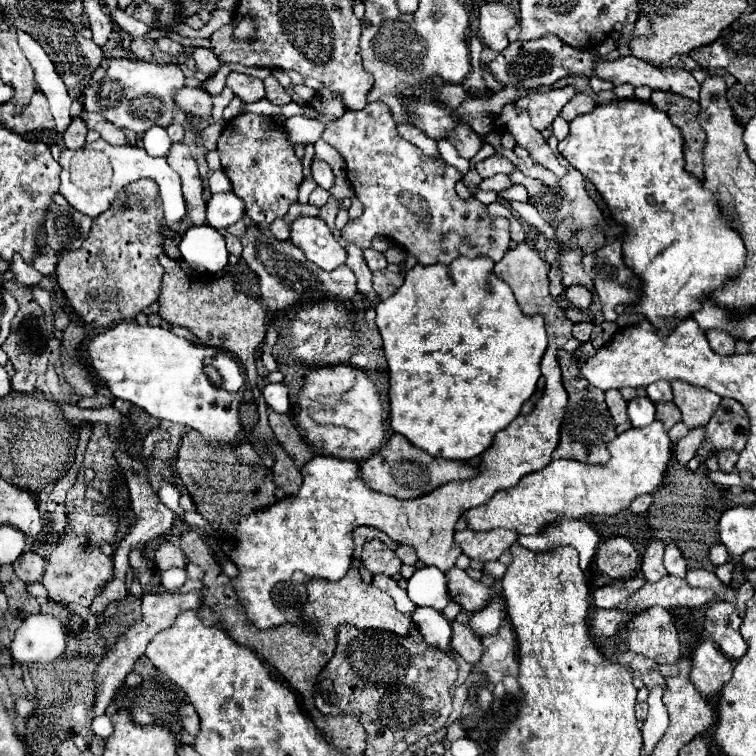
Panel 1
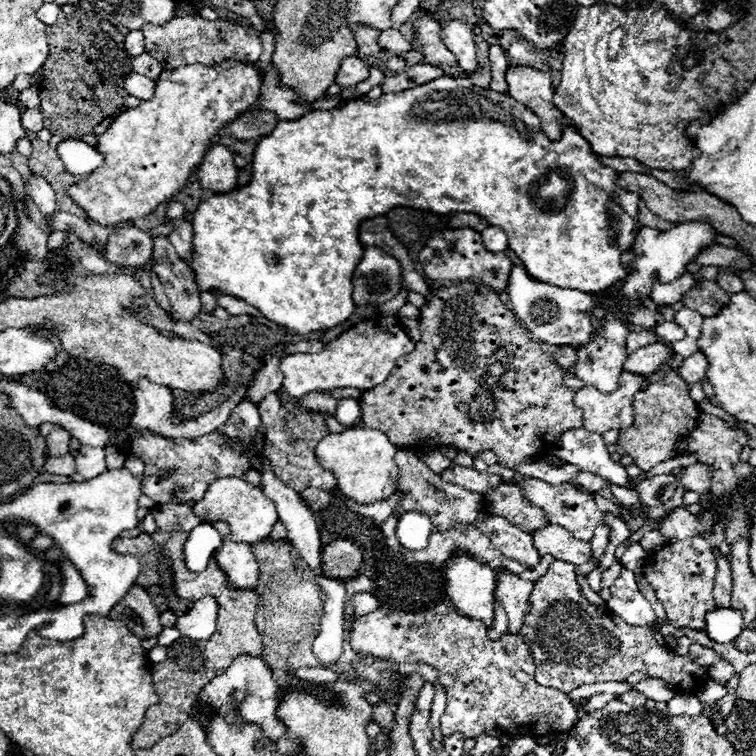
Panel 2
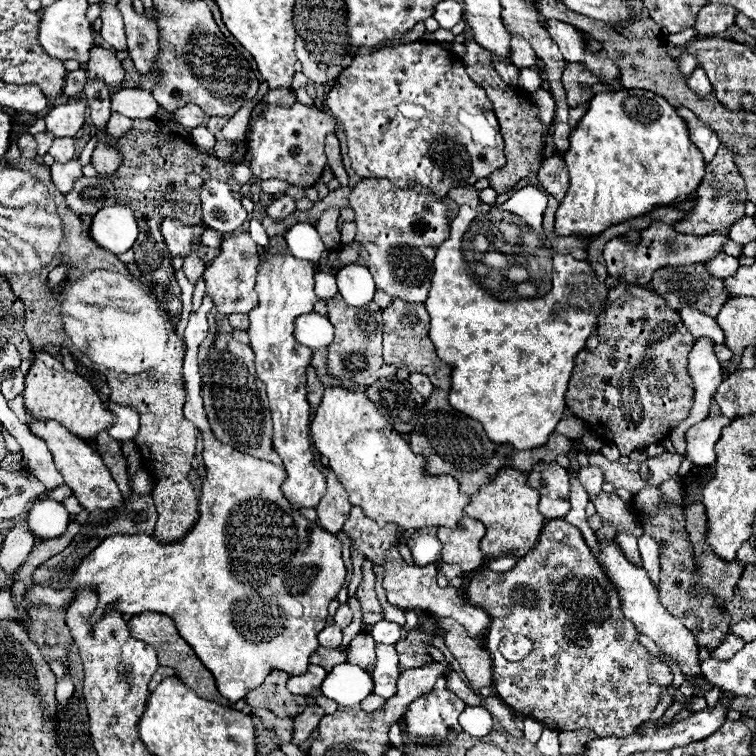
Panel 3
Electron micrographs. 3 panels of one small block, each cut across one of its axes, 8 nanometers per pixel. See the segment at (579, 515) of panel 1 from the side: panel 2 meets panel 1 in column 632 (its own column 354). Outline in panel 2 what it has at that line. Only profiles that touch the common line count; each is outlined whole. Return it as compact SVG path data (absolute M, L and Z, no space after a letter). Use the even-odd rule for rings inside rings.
M356 426L338 434L328 434L318 442L314 454L322 468L334 474L338 490L344 496L356 500L358 504L372 504L382 498L390 498L396 490L398 480L398 468L394 464L396 446L392 446L386 434L380 430Z

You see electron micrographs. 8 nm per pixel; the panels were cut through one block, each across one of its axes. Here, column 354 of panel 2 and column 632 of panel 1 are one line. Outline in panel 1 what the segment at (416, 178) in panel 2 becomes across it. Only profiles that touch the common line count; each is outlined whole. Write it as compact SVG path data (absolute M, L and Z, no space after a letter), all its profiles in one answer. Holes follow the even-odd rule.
M614 100L610 104L596 106L592 112L574 118L570 122L570 134L558 144L558 152L596 186L614 220L624 226L624 262L642 280L640 302L636 302L632 308L644 314L658 328L660 336L668 336L668 322L684 320L692 312L700 310L700 298L710 296L714 288L736 276L744 268L746 258L742 238L718 212L712 192L704 190L702 180L684 170L682 144L684 138L670 122L666 112L642 100Z

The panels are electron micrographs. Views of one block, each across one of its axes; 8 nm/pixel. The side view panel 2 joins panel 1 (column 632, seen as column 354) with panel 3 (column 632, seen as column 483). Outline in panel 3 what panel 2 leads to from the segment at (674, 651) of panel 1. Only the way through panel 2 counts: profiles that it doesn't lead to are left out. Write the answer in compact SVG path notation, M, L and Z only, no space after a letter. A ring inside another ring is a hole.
M562 518L558 520L550 520L546 522L534 550L530 550L526 556L522 556L518 560L518 564L508 570L508 572L492 572L488 568L482 568L470 582L468 586L468 594L464 590L464 596L484 608L488 614L490 614L490 628L488 628L488 638L486 638L486 650L492 654L492 680L494 680L494 688L498 692L498 696L516 712L522 712L530 718L536 718L538 722L546 724L548 728L552 730L576 730L576 728L592 728L600 738L606 738L606 736L616 736L616 738L626 738L626 736L632 736L636 732L636 728L650 718L650 714L654 712L654 708L658 706L660 702L660 696L662 696L662 688L670 686L672 684L672 672L668 666L664 666L656 656L652 656L640 642L638 642L638 630L636 626L624 618L624 614L620 612L620 600L618 600L618 594L614 592L616 588L612 586L612 582L602 574L602 568L598 566L594 554L590 552L590 548L586 546L580 530L568 522L564 522ZM506 634L522 634L526 638L530 638L534 642L534 650L522 660L522 662L508 662L502 658L502 654L498 652L498 644L500 640L506 636Z

